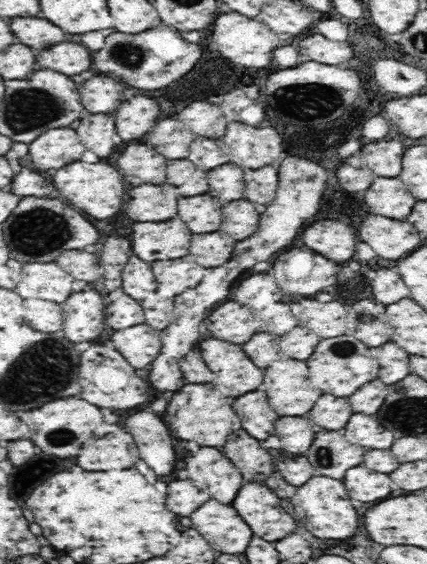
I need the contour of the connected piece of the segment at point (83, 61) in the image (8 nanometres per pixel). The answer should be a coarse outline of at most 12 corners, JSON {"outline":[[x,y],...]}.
{"outline":[[62,41],[38,53],[42,69],[76,75],[92,65],[86,47]]}

